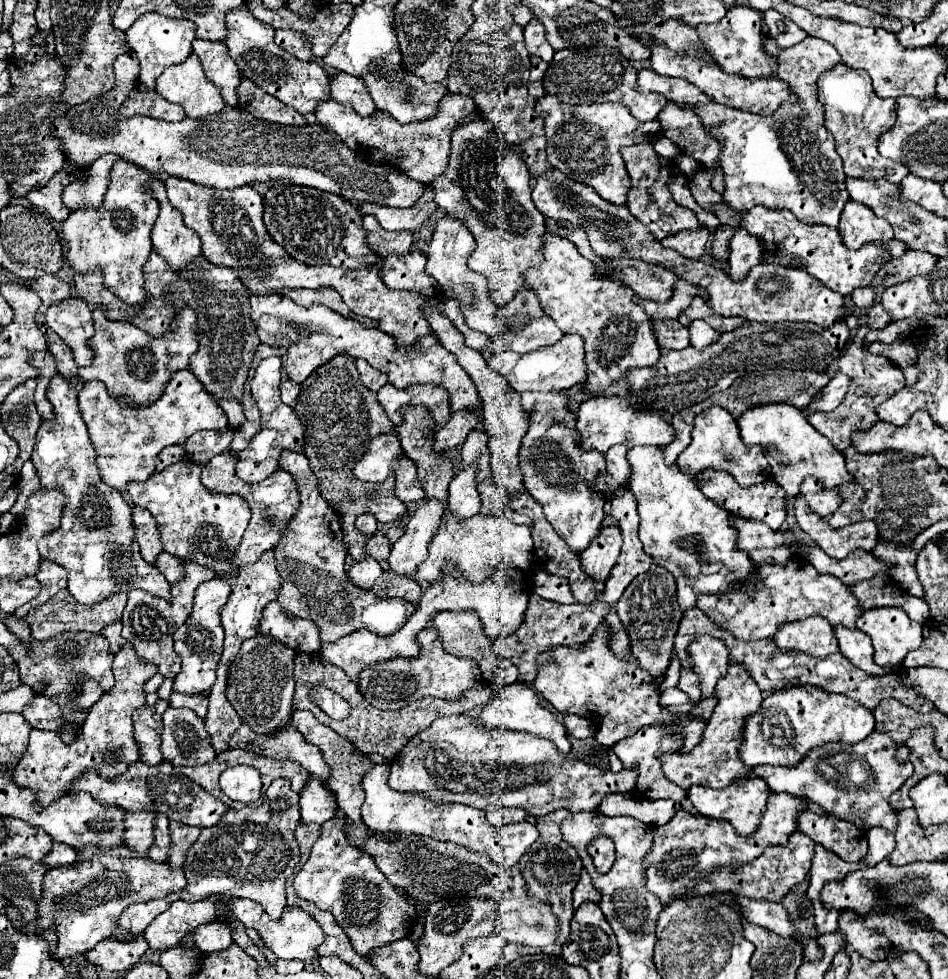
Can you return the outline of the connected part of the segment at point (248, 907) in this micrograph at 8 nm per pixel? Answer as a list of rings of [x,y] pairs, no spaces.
[[[224,898],[224,900],[228,900],[232,916],[236,916],[248,928],[256,928],[264,940],[264,946],[268,950],[272,950],[278,958],[282,958],[282,960],[296,958],[296,960],[304,960],[304,962],[310,958],[316,958],[316,948],[318,948],[318,944],[322,944],[322,930],[310,914],[306,914],[298,908],[286,908],[280,920],[270,920],[266,916],[266,912],[260,910],[260,906],[252,900],[244,900],[244,898]]]

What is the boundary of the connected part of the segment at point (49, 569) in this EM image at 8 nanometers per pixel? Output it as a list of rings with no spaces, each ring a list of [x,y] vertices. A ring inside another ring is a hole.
[[[42,560],[40,562],[36,578],[40,582],[38,596],[28,602],[28,604],[18,608],[18,612],[14,612],[16,616],[26,616],[28,610],[44,604],[48,598],[52,598],[60,588],[66,588],[66,584],[68,584],[68,572],[62,566],[58,566],[56,562],[50,562],[50,560]]]

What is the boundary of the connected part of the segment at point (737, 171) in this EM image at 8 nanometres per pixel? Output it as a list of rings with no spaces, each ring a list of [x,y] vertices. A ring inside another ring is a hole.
[[[772,38],[766,40],[766,52],[778,58],[776,76],[790,84],[800,98],[798,104],[782,104],[772,116],[758,116],[718,104],[700,92],[694,84],[682,78],[666,78],[654,70],[638,70],[638,92],[660,92],[666,98],[694,106],[704,124],[722,124],[718,138],[724,146],[720,164],[724,170],[724,202],[736,212],[746,212],[754,206],[766,206],[772,210],[790,210],[800,222],[838,226],[840,212],[850,200],[846,190],[846,176],[842,170],[842,158],[836,154],[834,138],[824,128],[824,106],[818,102],[816,80],[822,72],[840,64],[840,56],[834,46],[820,38],[804,38],[786,50],[778,48]]]

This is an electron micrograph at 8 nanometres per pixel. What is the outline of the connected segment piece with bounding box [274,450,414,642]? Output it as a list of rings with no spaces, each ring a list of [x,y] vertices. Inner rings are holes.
[[[284,450],[280,454],[280,468],[294,476],[300,490],[298,512],[282,538],[282,544],[274,550],[278,572],[282,576],[278,602],[286,616],[312,620],[320,630],[322,642],[336,642],[360,628],[380,636],[398,632],[398,628],[402,628],[402,624],[412,616],[414,604],[402,598],[380,600],[374,592],[360,590],[348,580],[344,572],[348,548],[342,538],[340,516],[326,504],[326,500],[322,500],[318,478],[310,470],[306,456],[302,452]]]

